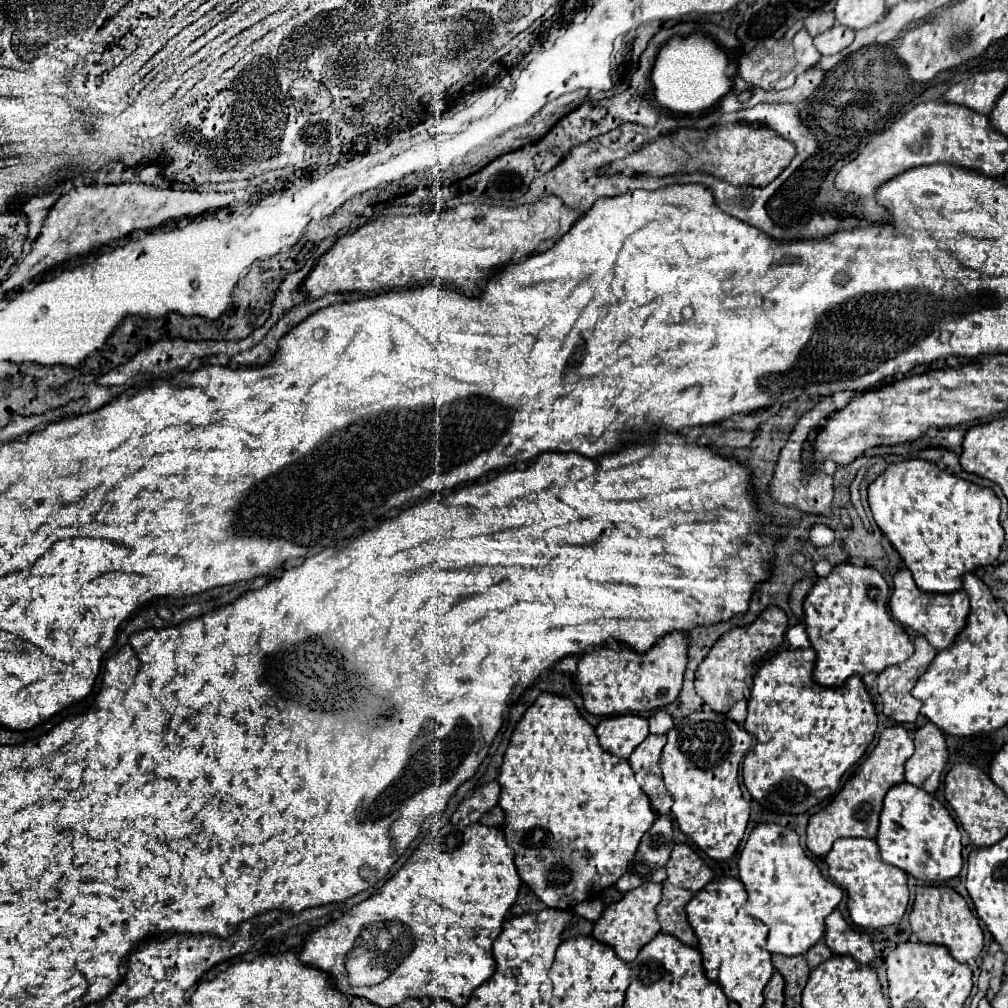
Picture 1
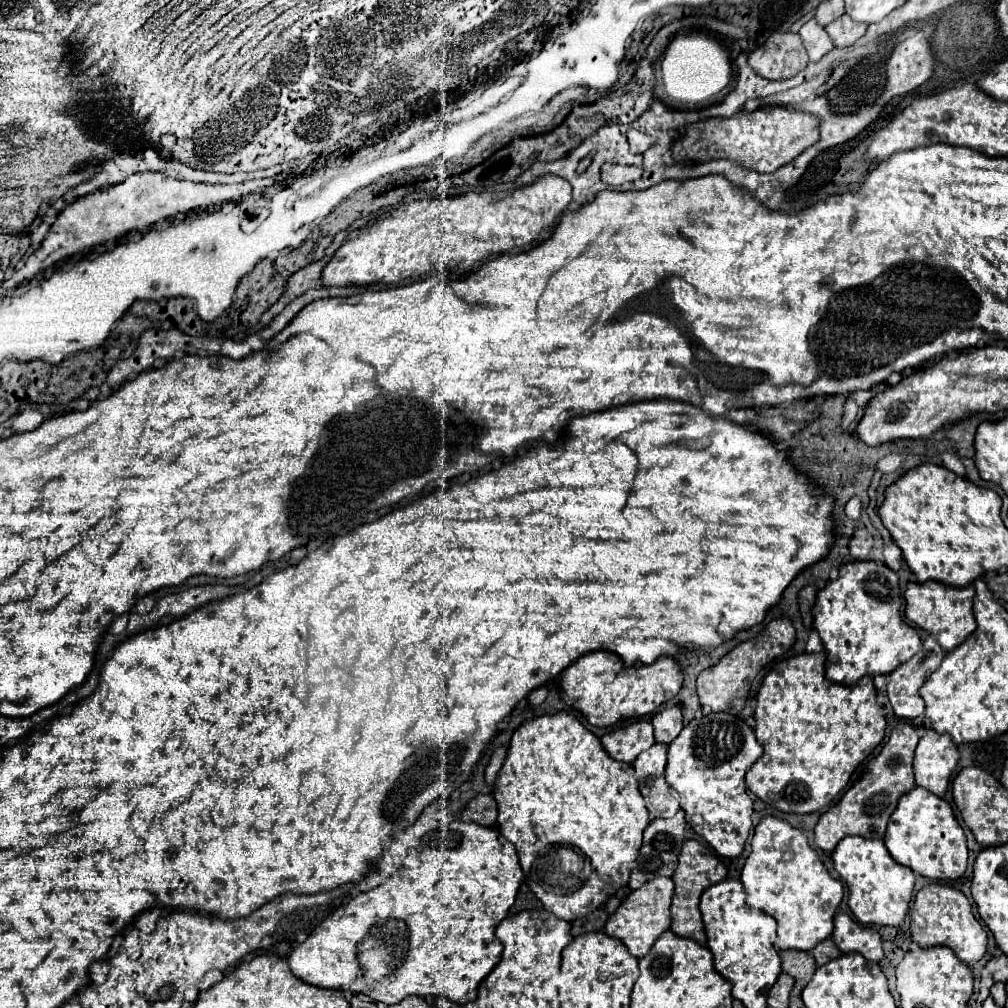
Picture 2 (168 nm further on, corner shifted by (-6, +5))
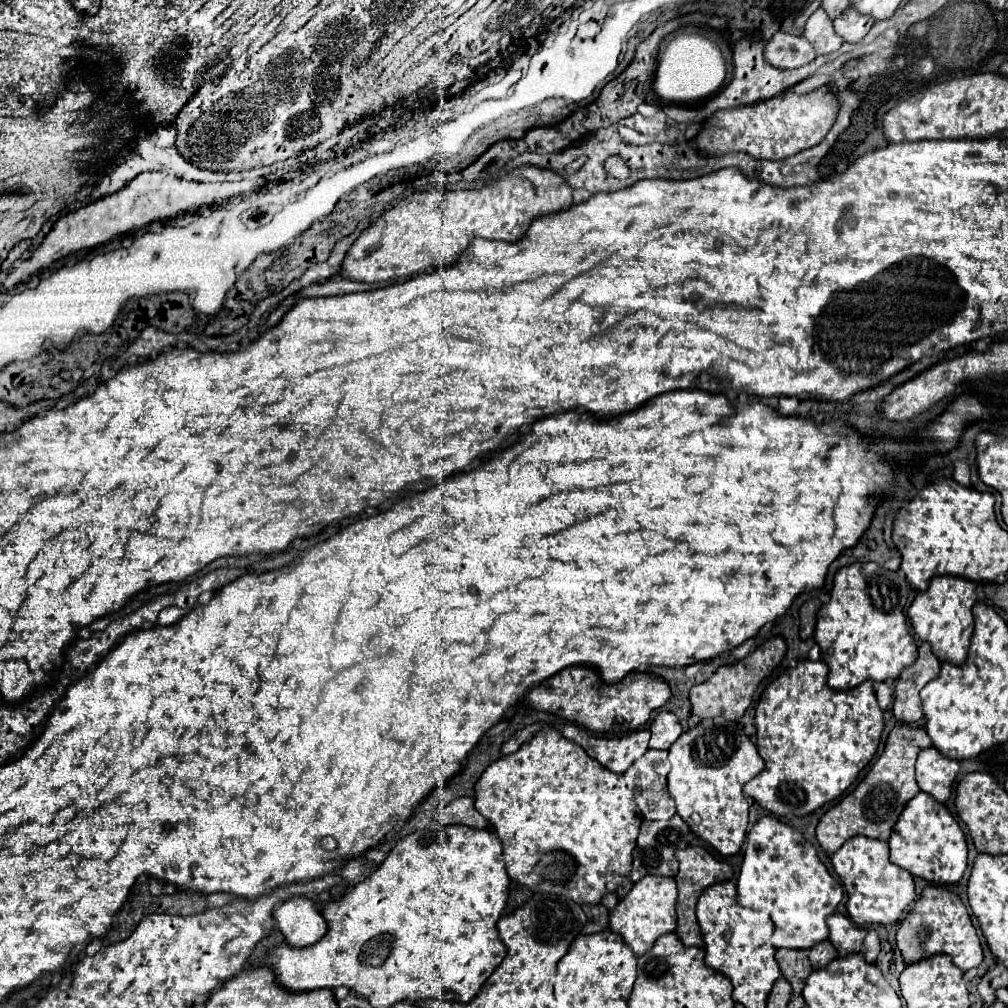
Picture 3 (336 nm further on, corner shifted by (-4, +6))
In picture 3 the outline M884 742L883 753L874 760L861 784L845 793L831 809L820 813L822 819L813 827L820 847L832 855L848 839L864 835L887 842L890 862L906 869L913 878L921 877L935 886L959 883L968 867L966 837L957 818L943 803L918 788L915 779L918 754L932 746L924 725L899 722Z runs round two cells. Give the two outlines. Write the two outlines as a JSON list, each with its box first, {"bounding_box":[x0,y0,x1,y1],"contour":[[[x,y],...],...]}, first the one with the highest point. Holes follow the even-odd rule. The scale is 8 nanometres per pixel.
[{"bounding_box":[813,722,932,855],"contour":[[[899,722],[889,732],[884,742],[886,745],[883,753],[874,760],[873,766],[861,784],[845,793],[831,809],[822,811],[820,823],[813,827],[820,847],[828,855],[838,851],[848,839],[857,835],[888,842],[893,833],[893,827],[897,824],[908,801],[921,791],[915,779],[915,763],[918,754],[921,754],[924,748],[932,746],[924,725]]]},{"bounding_box":[888,790,968,886],"contour":[[[922,790],[910,801],[893,827],[888,843],[890,862],[906,869],[913,878],[925,879],[935,886],[948,886],[959,883],[968,867],[968,848],[966,837],[943,803]]]}]

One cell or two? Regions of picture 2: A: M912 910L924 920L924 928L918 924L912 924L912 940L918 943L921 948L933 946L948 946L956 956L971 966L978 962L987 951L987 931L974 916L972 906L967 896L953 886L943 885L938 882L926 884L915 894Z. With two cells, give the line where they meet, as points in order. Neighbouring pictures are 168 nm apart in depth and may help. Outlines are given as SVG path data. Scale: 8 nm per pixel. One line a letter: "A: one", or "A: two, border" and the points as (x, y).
A: one

